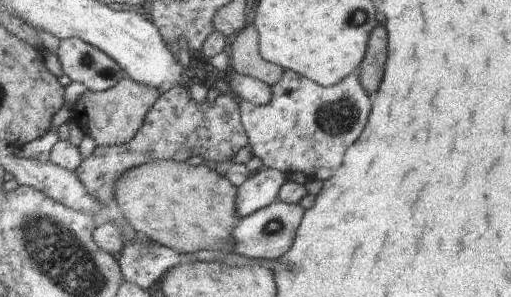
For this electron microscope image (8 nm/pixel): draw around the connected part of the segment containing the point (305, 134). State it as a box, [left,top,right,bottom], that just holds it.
[237,70,371,183]

